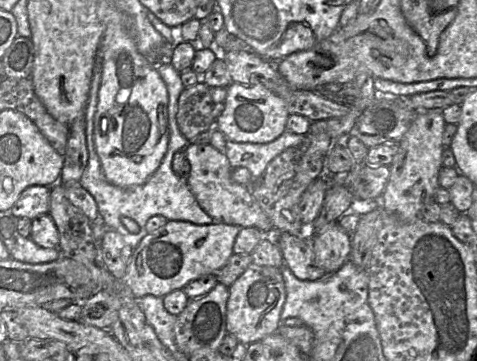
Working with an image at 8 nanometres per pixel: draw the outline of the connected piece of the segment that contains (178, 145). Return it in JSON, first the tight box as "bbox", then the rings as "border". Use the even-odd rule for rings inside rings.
{"bbox":[80,63,215,249],"border":[[[171,63],[157,65],[157,70],[164,81],[168,92],[168,123],[169,143],[167,152],[155,173],[142,185],[131,188],[122,188],[110,183],[103,172],[99,157],[95,150],[93,129],[94,115],[97,108],[99,89],[90,88],[88,102],[85,109],[86,144],[88,150],[88,163],[80,178],[80,185],[87,190],[95,199],[98,213],[103,218],[107,228],[114,229],[120,233],[125,242],[133,249],[148,234],[146,223],[155,215],[162,215],[167,220],[181,220],[197,225],[208,225],[215,221],[199,205],[187,185],[187,181],[177,176],[172,169],[174,154],[179,150],[185,150],[189,141],[182,135],[177,124],[178,99],[184,86],[178,72]],[[122,217],[133,219],[139,225],[137,233],[131,233],[122,223]]]}

